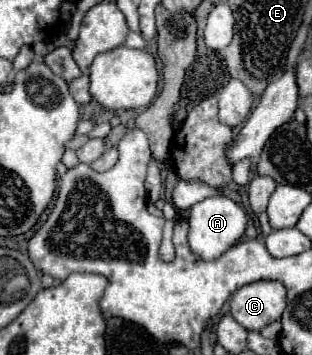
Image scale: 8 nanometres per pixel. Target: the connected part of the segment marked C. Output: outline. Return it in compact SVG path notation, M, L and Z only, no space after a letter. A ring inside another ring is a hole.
M256 281L240 287L230 299L230 315L246 329L260 331L280 319L286 289L278 281Z

